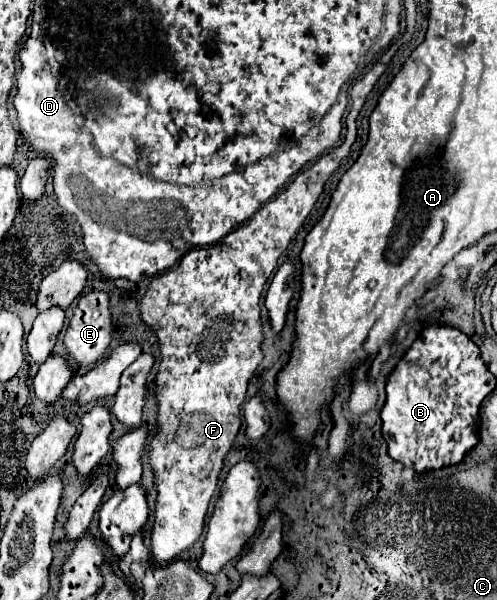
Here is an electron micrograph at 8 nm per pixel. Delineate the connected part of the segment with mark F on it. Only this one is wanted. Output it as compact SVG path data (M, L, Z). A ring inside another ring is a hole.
M402 40L392 41L372 70L350 90L348 134L344 142L308 170L300 172L272 202L262 206L248 224L230 232L214 246L194 248L176 268L160 274L140 300L142 320L160 340L162 362L156 376L160 432L150 442L150 464L156 472L158 500L150 550L154 562L170 562L190 548L204 530L208 504L216 492L226 454L232 450L242 426L242 404L248 380L262 362L264 328L260 320L260 296L264 284L278 268L280 254L314 208L328 176L348 156L356 140L356 118L366 96L386 72Z

